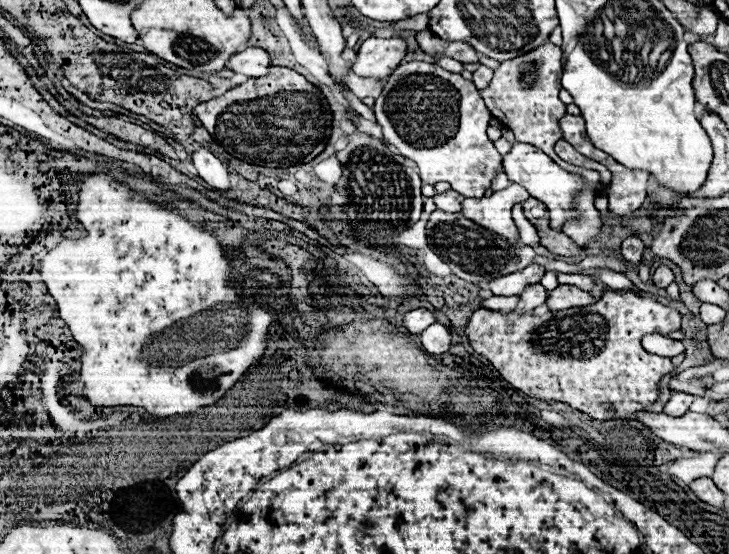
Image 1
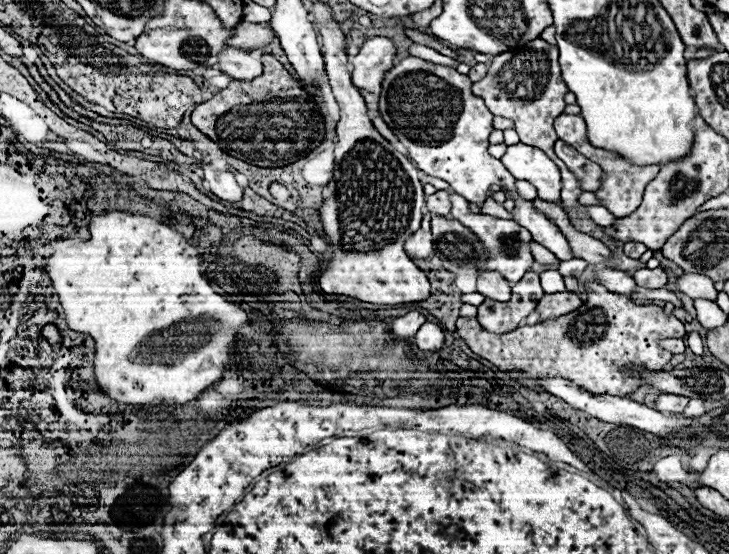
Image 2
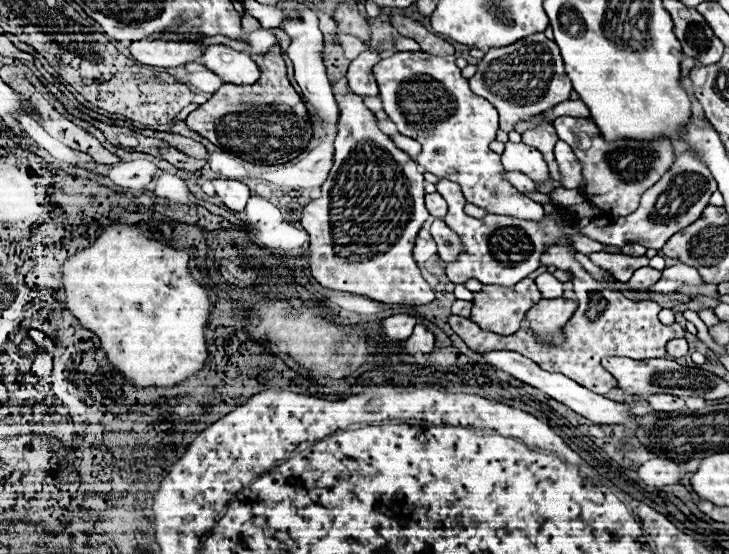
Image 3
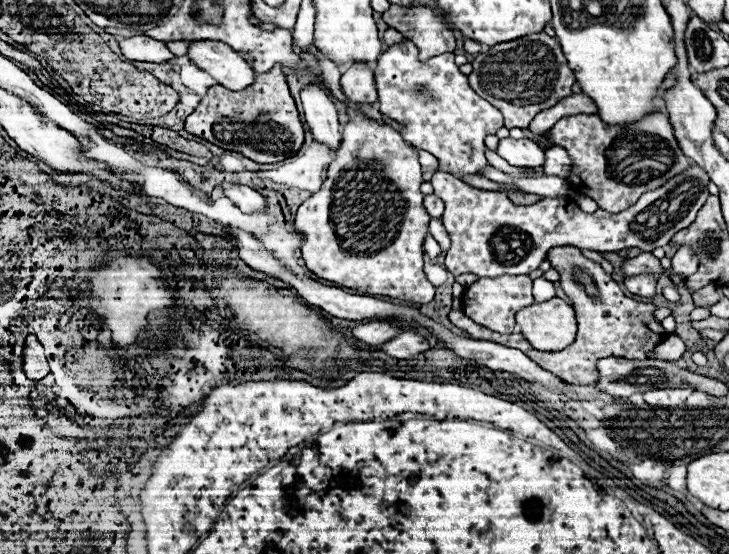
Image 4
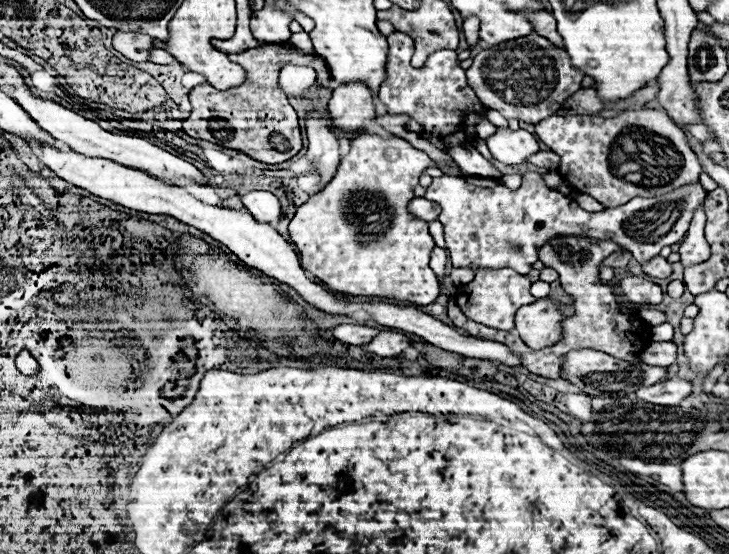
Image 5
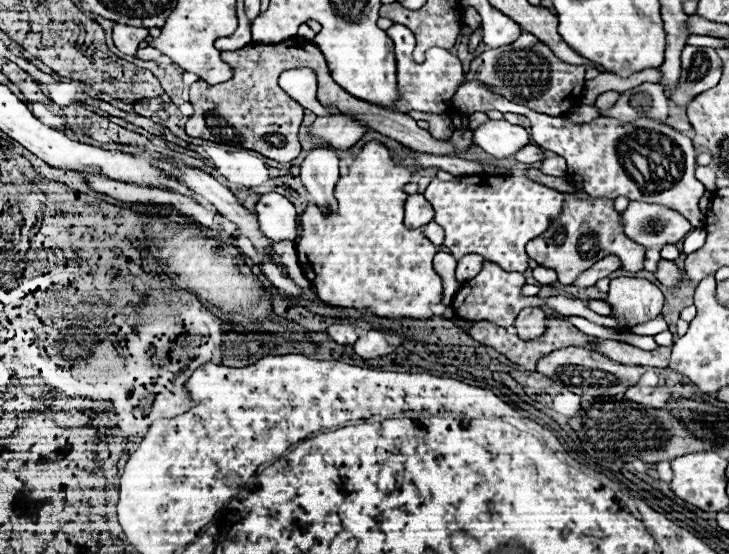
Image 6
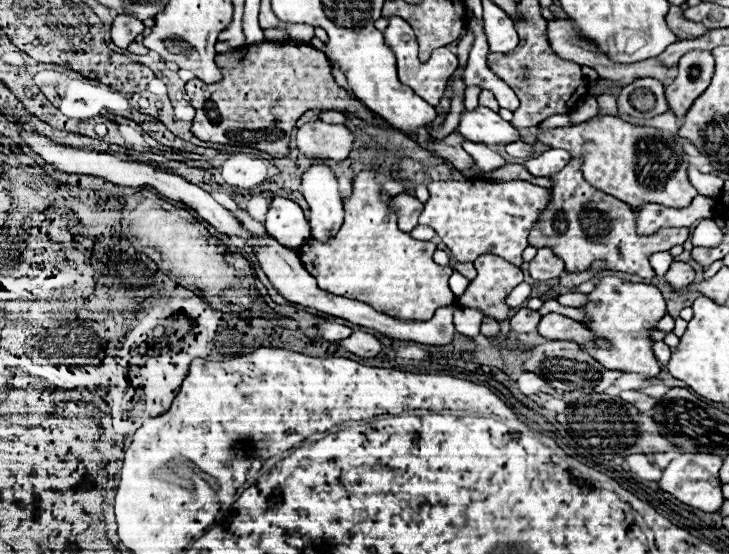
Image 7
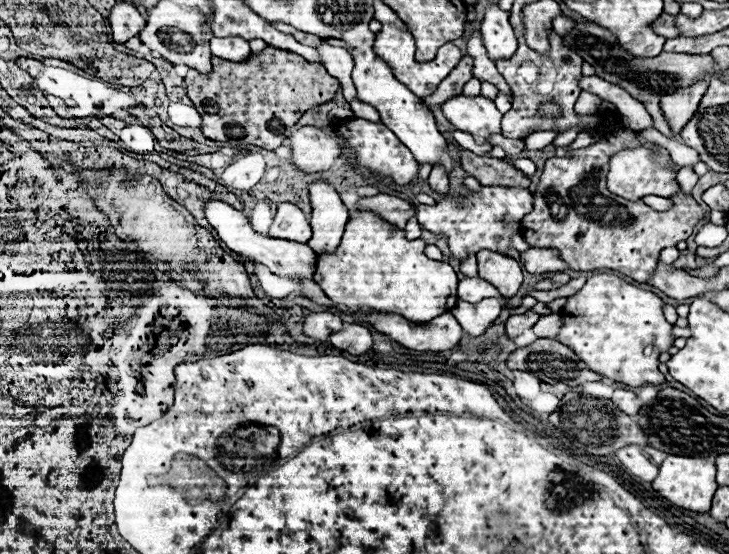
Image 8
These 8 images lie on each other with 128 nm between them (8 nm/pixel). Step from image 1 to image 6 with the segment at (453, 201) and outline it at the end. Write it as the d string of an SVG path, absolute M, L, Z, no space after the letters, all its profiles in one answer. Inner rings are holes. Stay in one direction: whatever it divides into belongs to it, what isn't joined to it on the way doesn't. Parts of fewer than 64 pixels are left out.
M410 194L406 200L406 218L404 224L408 228L420 228L428 222L432 222L432 206L424 200L422 194Z

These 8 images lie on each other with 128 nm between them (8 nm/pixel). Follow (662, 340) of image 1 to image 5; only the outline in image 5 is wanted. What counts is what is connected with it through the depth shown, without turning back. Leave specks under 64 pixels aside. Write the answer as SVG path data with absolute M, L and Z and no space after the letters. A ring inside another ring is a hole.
M650 342L636 358L650 366L668 368L676 362L676 344L674 342Z

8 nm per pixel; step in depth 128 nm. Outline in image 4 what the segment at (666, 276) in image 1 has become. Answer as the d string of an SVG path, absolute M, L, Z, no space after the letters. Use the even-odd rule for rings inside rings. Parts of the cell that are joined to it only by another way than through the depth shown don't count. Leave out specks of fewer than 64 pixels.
M656 274L628 276L628 278L624 278L624 284L636 296L646 296L646 298L656 296Z

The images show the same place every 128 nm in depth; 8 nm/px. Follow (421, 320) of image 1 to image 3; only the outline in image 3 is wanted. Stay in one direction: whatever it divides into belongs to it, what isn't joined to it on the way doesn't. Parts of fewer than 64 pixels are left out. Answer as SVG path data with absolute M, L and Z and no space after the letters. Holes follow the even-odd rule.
M408 314L388 316L380 322L380 336L384 336L386 340L406 340L416 324L416 318Z

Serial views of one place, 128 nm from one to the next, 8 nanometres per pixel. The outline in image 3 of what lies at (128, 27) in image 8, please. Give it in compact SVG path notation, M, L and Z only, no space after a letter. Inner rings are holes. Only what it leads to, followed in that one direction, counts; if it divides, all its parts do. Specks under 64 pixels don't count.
M138 40L128 46L130 54L144 66L176 68L188 62L200 62L202 46L192 40L184 42L166 42L166 40Z

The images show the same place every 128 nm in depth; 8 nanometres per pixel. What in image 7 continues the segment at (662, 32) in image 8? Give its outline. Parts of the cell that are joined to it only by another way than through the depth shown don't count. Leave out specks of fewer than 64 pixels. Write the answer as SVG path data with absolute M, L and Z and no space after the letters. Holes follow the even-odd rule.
M670 6L666 14L666 24L680 40L684 40L684 36L702 36L708 30L702 24L692 24L690 20L684 20L680 6Z

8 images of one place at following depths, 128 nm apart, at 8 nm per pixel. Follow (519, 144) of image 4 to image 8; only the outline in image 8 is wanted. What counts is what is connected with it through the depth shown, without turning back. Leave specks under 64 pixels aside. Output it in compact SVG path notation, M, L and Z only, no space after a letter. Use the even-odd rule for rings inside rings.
M458 94L440 104L440 108L444 116L462 132L472 132L472 136L480 138L500 134L502 112L494 106L490 98Z

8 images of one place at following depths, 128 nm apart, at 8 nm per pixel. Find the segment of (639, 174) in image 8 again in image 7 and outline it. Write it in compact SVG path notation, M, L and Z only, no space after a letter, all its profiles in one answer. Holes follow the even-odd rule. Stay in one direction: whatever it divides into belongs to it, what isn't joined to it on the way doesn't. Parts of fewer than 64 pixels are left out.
M602 116L576 126L538 130L538 142L552 148L568 148L572 156L582 156L584 178L592 186L634 208L644 202L654 202L670 208L686 208L692 198L698 196L696 188L688 182L688 156L668 132L648 126L634 126L618 116ZM638 158L648 158L646 166L642 166L640 170L640 178Z

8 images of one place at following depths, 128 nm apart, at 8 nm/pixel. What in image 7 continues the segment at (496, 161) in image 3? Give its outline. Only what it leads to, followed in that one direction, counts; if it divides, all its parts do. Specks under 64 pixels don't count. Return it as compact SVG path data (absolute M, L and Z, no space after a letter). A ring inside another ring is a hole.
M390 16L388 18L388 28L384 30L384 40L388 44L388 48L394 52L396 56L396 64L398 64L398 78L402 84L410 86L420 98L424 98L428 104L436 106L438 100L444 96L444 88L448 84L448 80L452 78L454 70L458 68L458 58L456 54L452 54L447 47L434 50L427 62L418 60L418 44L414 38L414 32L410 28L410 24L398 16Z

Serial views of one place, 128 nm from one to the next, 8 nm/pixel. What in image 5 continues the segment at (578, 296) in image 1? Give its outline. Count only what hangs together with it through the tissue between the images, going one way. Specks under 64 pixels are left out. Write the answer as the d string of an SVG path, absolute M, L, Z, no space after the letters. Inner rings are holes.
M550 298L536 300L532 304L520 306L516 312L516 332L522 342L530 348L546 348L548 344L560 342L562 328L560 322L564 316L558 312L556 302Z

